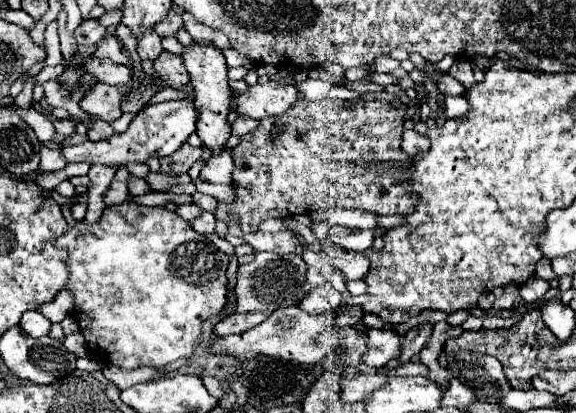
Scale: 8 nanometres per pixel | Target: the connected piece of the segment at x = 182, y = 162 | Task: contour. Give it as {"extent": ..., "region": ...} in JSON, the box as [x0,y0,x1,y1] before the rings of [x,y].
{"extent":[161,143,201,173],"region":[[[185,143],[179,151],[175,151],[171,157],[163,157],[161,159],[161,171],[163,173],[187,173],[191,169],[191,165],[201,157],[201,147],[197,147],[193,151],[193,147],[189,143]]]}

